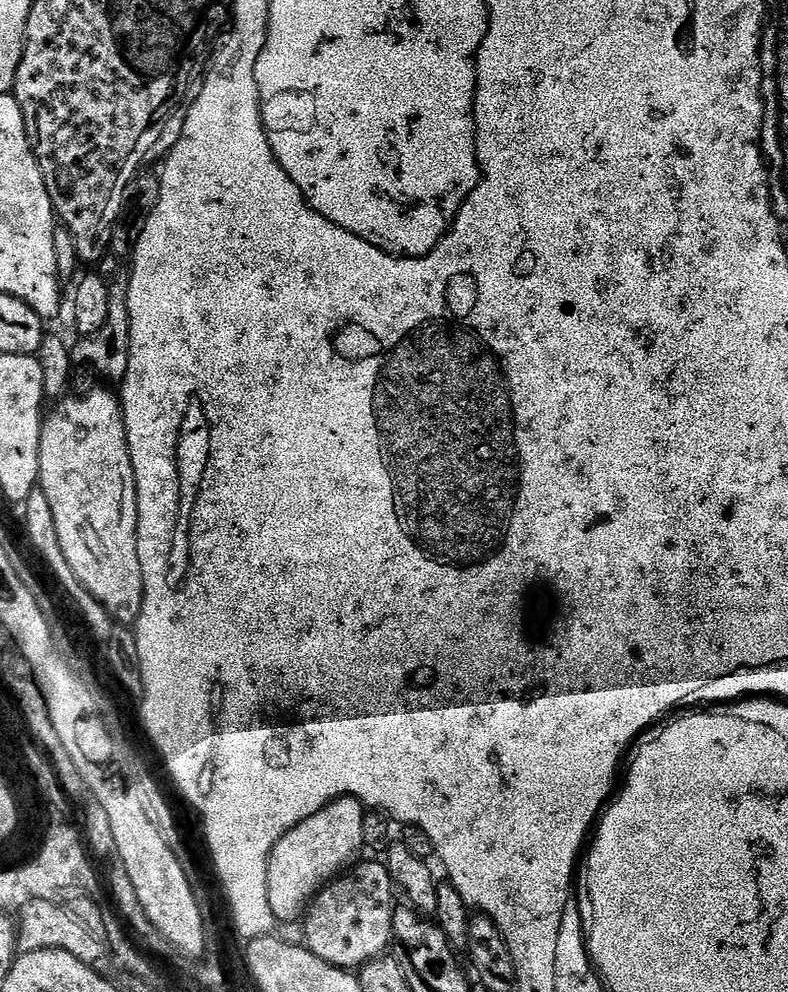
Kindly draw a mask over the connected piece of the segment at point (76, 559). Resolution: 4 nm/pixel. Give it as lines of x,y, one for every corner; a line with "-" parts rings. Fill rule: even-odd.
96,388
85,396
68,394
51,409
50,415
43,421
40,429
40,478
38,487
46,494
50,501
50,510
54,510
54,526
58,530
58,542
62,542
62,554
66,554
66,562
70,562
70,570
86,586
86,590
99,601
100,605
108,611
109,617
120,624
135,625
140,618
140,611
144,606
144,579
142,578
142,566
138,562
138,490
136,489
136,475
132,465
132,455
128,445
128,431
124,421
124,405
121,397
104,388

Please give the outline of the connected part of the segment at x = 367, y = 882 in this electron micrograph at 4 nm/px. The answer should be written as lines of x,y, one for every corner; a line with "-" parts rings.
357,863
332,881
308,905
303,923
306,947
318,958
339,968
359,970
372,960
381,959
393,943
392,923
398,907
398,892
387,863

